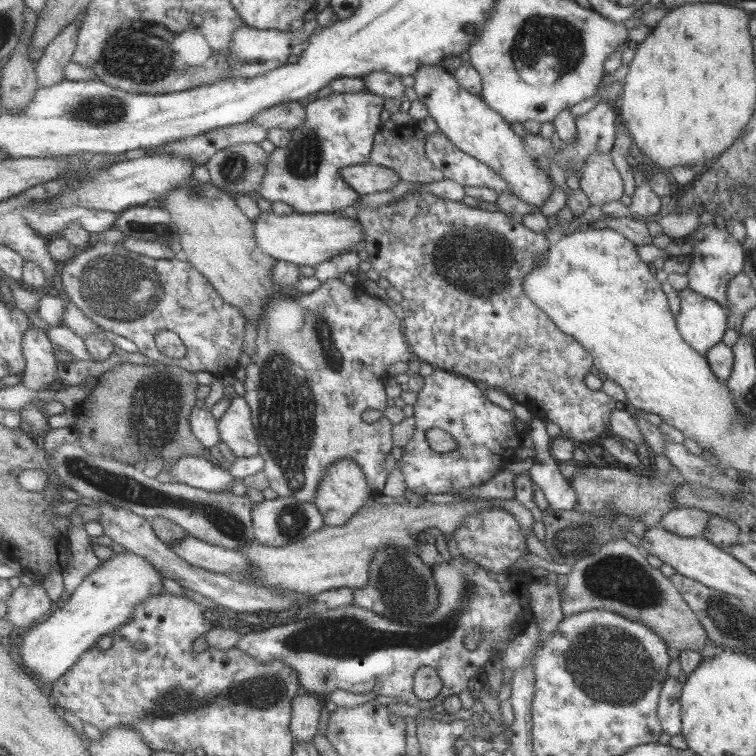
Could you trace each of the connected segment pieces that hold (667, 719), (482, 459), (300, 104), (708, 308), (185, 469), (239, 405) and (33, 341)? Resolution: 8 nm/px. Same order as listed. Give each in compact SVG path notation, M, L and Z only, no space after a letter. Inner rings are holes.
M669 676L665 678L661 686L656 715L662 732L670 736L680 733L681 690L682 684L678 682L677 678L670 678Z
M434 367L431 374L422 379L423 386L416 392L416 401L412 406L415 430L402 448L401 458L396 461L396 466L403 474L407 490L420 495L455 494L458 490L487 482L507 463L515 460L514 452L517 447L521 446L521 435L513 425L513 419L515 419L513 412L509 413L499 406L495 406L490 400L487 400L479 383L463 375ZM428 428L440 428L448 432L455 439L458 447L445 453L431 450L425 438L425 430Z
M292 100L291 102L284 102L277 106L272 106L259 114L256 114L249 121L249 124L268 128L283 128L287 131L293 132L295 128L305 125L307 121L307 102Z
M689 287L679 290L678 296L680 309L674 316L676 329L683 342L704 355L711 346L721 342L723 332L728 328L728 310Z
M193 455L184 456L167 471L175 481L216 493L232 488L237 479L228 469L224 469L212 459Z
M237 396L218 422L222 441L236 457L260 454L260 440L255 430L252 409L245 397Z
M30 327L26 331L26 369L21 375L21 382L31 390L47 390L58 382L59 361L55 355L57 347L47 336L48 331L37 327Z

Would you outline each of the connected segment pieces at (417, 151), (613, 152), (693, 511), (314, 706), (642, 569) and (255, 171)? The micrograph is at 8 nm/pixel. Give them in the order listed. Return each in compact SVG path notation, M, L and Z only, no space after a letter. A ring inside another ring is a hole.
M415 124L395 126L393 130L379 130L371 162L395 171L403 182L423 182L429 185L443 180L442 172L423 154L425 134L421 136L419 144L415 130L419 130Z
M621 123L615 130L615 142L610 149L611 163L619 173L621 181L623 181L623 192L631 197L635 190L633 174L631 173L631 165L633 164L627 154L631 146L631 138L627 134L627 127Z
M677 507L668 510L659 524L671 534L691 538L702 534L707 526L710 513L697 508Z
M302 692L294 700L294 716L290 725L296 741L309 743L317 736L322 706L324 704L317 694Z
M624 538L606 542L593 554L577 559L560 595L563 617L583 610L609 610L631 622L639 622L663 639L667 647L680 652L701 652L707 640L701 624L669 578L651 567L645 561L645 553Z
M257 143L233 145L217 152L206 168L210 182L231 195L261 198L270 155Z

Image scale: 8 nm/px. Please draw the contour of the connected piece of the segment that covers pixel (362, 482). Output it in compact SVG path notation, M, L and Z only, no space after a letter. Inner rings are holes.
M344 458L328 468L326 477L319 485L316 505L322 511L325 522L329 526L345 526L364 506L375 497L376 492L370 487L365 471L358 462Z

